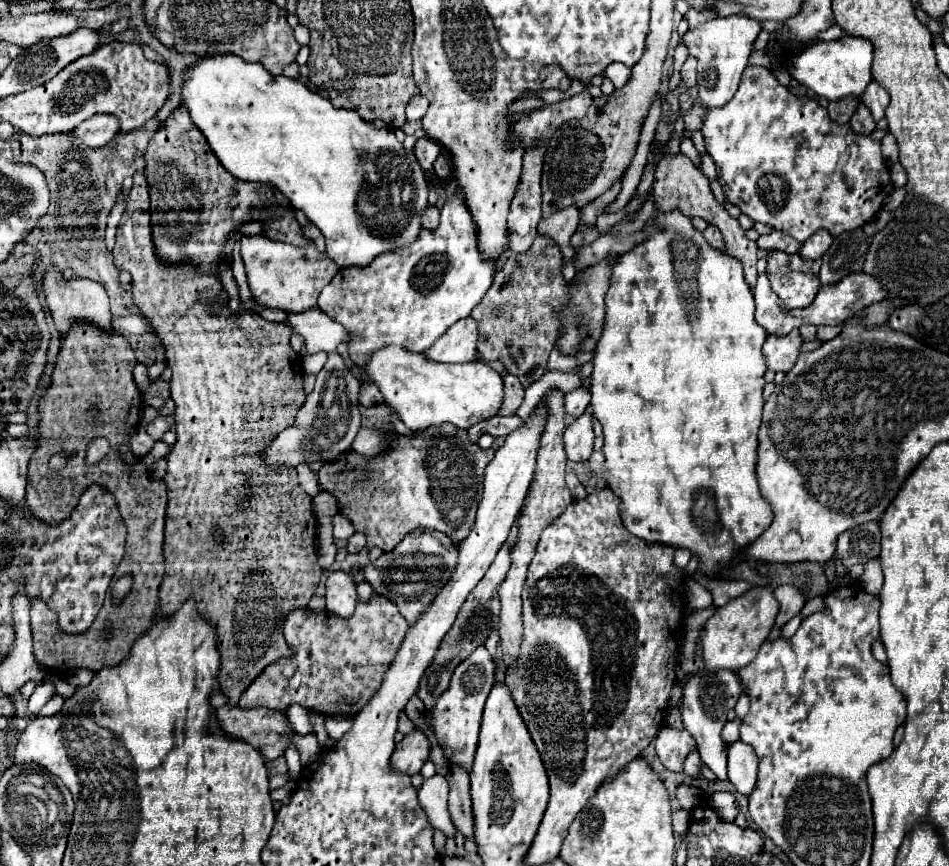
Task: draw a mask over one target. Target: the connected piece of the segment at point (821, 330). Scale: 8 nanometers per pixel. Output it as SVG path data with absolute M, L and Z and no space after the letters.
M844 324L842 326L818 326L816 328L816 338L822 340L822 342L832 340L832 338L836 338L842 332L842 328L844 328Z

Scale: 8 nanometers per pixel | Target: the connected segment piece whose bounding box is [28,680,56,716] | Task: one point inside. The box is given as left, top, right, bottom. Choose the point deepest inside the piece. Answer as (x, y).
(45, 690)

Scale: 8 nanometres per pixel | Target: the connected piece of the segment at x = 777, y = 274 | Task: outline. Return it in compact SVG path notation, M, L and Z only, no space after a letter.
M768 252L768 278L774 292L782 300L786 310L806 308L816 298L820 280L816 280L820 270L820 260L804 260L798 254Z

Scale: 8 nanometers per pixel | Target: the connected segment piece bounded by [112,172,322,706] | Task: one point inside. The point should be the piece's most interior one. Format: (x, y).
(236, 382)

